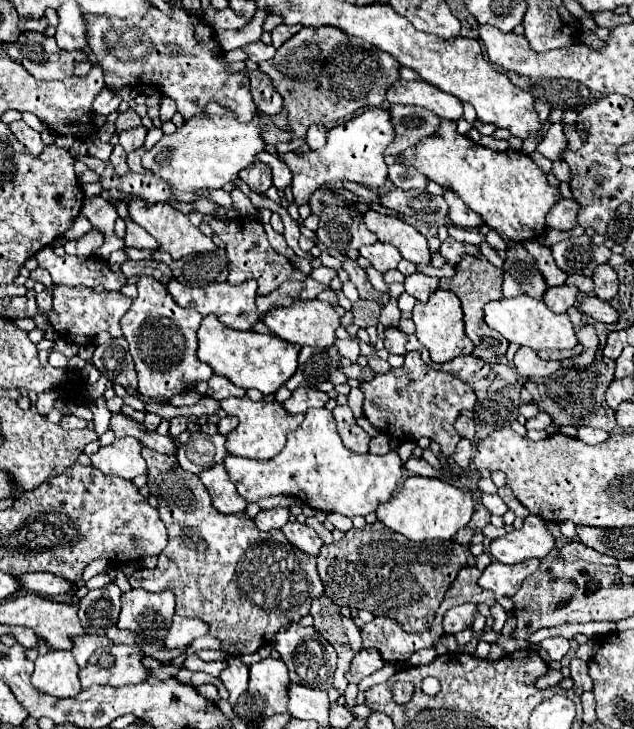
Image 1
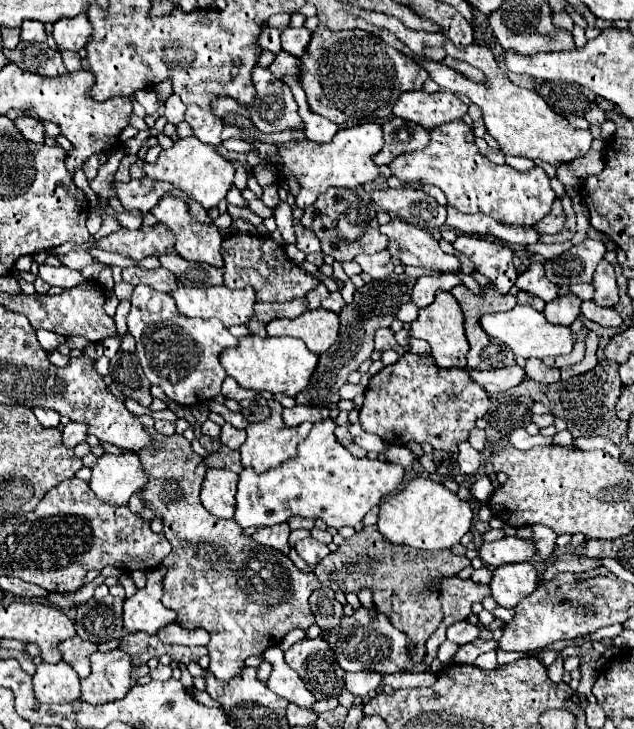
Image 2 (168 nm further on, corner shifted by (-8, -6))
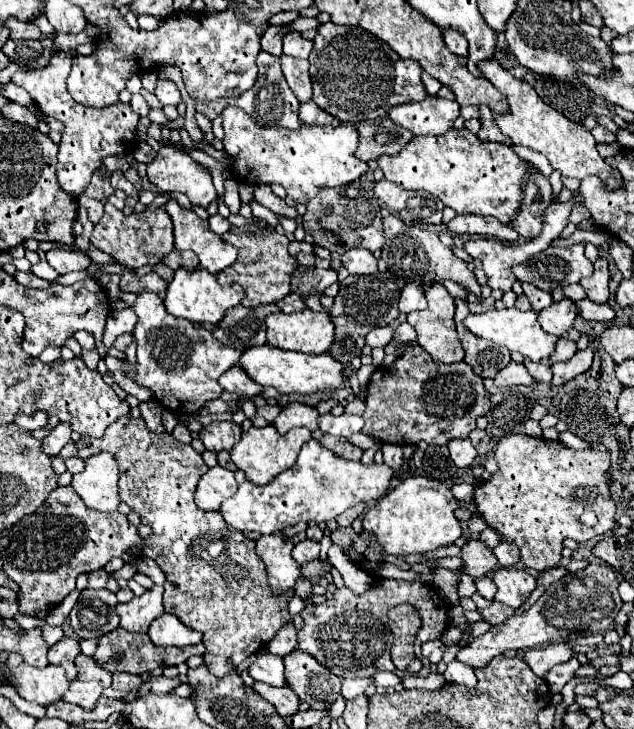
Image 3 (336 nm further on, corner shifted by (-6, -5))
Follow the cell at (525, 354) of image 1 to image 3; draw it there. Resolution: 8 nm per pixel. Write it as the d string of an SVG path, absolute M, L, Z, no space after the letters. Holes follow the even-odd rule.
M525 358L523 365L535 377L535 381L551 381L551 377L553 377L551 375L551 365L547 365L547 363L537 363L537 361Z

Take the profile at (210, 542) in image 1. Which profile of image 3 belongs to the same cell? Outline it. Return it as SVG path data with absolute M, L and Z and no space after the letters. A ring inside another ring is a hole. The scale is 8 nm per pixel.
M121 417L119 421L111 423L101 439L81 437L77 443L77 457L88 457L108 452L119 463L119 497L127 503L135 513L139 513L141 523L151 527L151 535L145 537L143 555L151 557L167 575L163 605L169 613L175 613L187 627L203 633L203 645L207 647L203 659L207 669L215 677L225 677L231 669L243 663L249 655L257 649L265 647L273 635L291 621L287 611L287 601L275 601L271 591L267 589L267 571L263 559L255 551L255 541L247 539L241 531L229 527L219 511L203 511L195 505L193 495L197 481L209 469L201 455L191 447L179 443L171 433L163 433L163 437L155 437L145 427L143 417Z

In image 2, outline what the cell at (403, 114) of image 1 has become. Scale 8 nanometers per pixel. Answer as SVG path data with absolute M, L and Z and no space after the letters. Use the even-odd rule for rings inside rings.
M393 116L391 120L383 122L383 134L385 134L385 146L383 146L381 154L377 154L377 158L375 158L375 162L379 166L389 164L399 154L423 150L429 142L431 132L409 120Z

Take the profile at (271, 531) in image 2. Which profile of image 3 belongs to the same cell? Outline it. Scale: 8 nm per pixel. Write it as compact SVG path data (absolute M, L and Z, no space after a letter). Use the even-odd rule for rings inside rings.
M283 533L263 535L257 541L257 549L267 567L271 593L279 597L285 595L287 591L293 591L301 575L301 565L291 557L293 549L291 539L285 539Z

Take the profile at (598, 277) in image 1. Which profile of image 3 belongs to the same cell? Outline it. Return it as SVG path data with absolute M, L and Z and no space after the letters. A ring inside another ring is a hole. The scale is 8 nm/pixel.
M599 257L595 261L595 271L591 277L579 281L581 287L585 289L587 297L597 301L597 303L605 303L609 299L609 269L607 269L607 259Z

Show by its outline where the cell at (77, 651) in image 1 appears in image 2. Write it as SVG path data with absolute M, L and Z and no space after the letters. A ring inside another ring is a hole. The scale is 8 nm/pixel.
M79 636L61 642L61 654L63 654L63 660L69 662L69 664L77 670L79 678L89 676L89 670L91 670L89 656L91 656L93 652L97 652L97 644L85 642L85 640L79 638Z

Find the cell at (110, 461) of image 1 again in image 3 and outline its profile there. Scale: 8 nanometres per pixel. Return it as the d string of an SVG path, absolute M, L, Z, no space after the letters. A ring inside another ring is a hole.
M99 453L85 461L85 469L81 473L73 475L71 487L89 509L109 513L121 503L117 481L119 467L115 465L115 457L111 457L111 453Z

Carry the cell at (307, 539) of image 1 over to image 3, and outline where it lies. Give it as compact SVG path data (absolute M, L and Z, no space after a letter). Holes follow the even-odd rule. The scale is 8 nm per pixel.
M305 539L305 541L301 541L301 543L297 543L295 547L293 547L293 559L297 561L297 563L309 563L309 561L315 561L317 557L319 557L319 543L315 543L315 541L309 541L309 539Z

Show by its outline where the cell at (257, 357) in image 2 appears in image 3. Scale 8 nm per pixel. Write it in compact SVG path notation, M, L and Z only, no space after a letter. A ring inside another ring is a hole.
M271 345L251 347L241 355L239 365L247 371L249 377L255 377L263 387L275 387L279 393L317 393L325 389L343 389L343 365L333 359L329 353L325 355L305 355L301 351L283 351Z

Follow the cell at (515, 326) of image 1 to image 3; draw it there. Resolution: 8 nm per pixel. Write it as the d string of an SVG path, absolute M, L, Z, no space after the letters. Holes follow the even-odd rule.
M511 307L511 309L491 309L491 311L485 311L485 313L479 313L479 315L467 315L463 323L473 335L477 335L481 339L487 339L491 343L503 345L509 351L519 351L523 357L529 357L533 361L541 361L555 351L557 337L549 335L541 329L535 311L525 311L523 313L515 307Z

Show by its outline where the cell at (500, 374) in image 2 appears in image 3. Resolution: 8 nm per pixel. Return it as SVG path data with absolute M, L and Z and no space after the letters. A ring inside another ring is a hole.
M509 363L495 379L497 387L509 387L509 385L531 385L535 383L535 379L529 375L529 371L525 369L525 365L519 363Z

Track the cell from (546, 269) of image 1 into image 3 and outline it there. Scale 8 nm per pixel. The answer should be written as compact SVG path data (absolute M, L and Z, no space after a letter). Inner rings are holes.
M523 285L523 291L525 291L525 295L527 295L527 299L529 299L531 307L533 307L533 311L537 311L537 313L553 303L551 293L535 289L535 285Z

